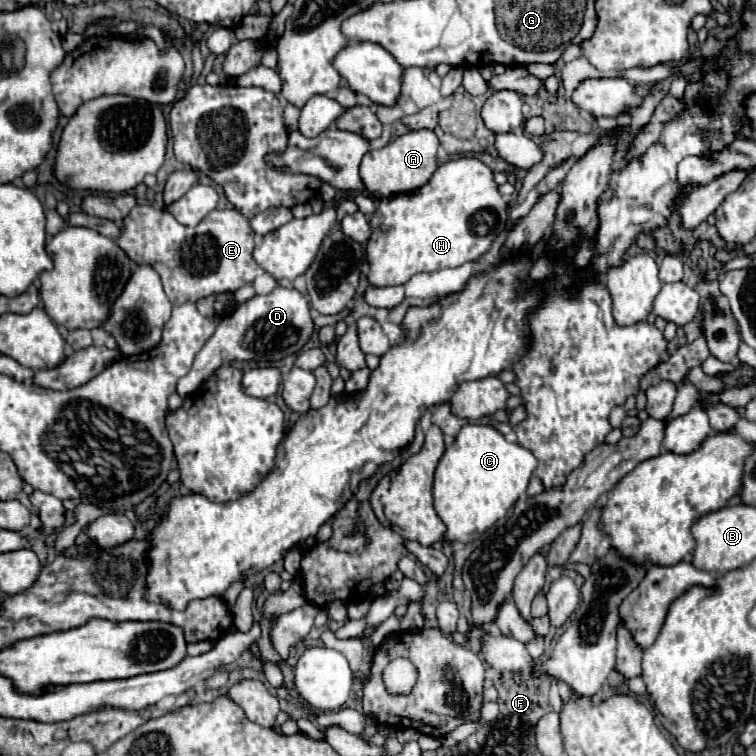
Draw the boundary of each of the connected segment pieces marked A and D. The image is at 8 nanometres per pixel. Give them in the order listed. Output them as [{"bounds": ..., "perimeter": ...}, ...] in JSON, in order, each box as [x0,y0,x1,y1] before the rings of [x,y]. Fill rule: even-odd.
[{"bounds":[360,129,440,199],"perimeter":[[[420,129],[420,131],[410,131],[402,137],[396,137],[392,143],[388,143],[382,149],[372,149],[366,153],[360,165],[360,177],[364,181],[366,191],[374,199],[390,199],[394,195],[406,195],[414,193],[420,187],[424,187],[434,171],[438,169],[438,159],[436,151],[440,147],[440,141],[434,131],[430,129]]]},{"bounds":[178,285,314,397],"perimeter":[[[276,285],[276,289],[268,295],[256,295],[246,303],[238,305],[230,315],[226,315],[212,339],[202,347],[196,355],[194,365],[188,375],[178,381],[178,395],[186,397],[196,391],[222,363],[232,361],[280,361],[288,355],[298,353],[312,337],[314,321],[310,315],[310,303],[304,293],[294,289],[292,285]]]}]

